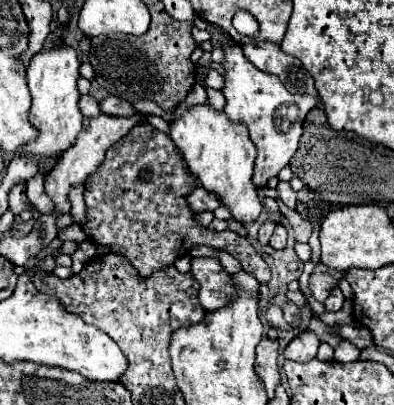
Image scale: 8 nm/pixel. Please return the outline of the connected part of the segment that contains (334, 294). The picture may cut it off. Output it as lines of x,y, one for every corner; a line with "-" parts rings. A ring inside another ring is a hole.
332,287
330,297
326,299
324,305
326,305
326,311
338,311
344,305
344,295
342,295
340,287

